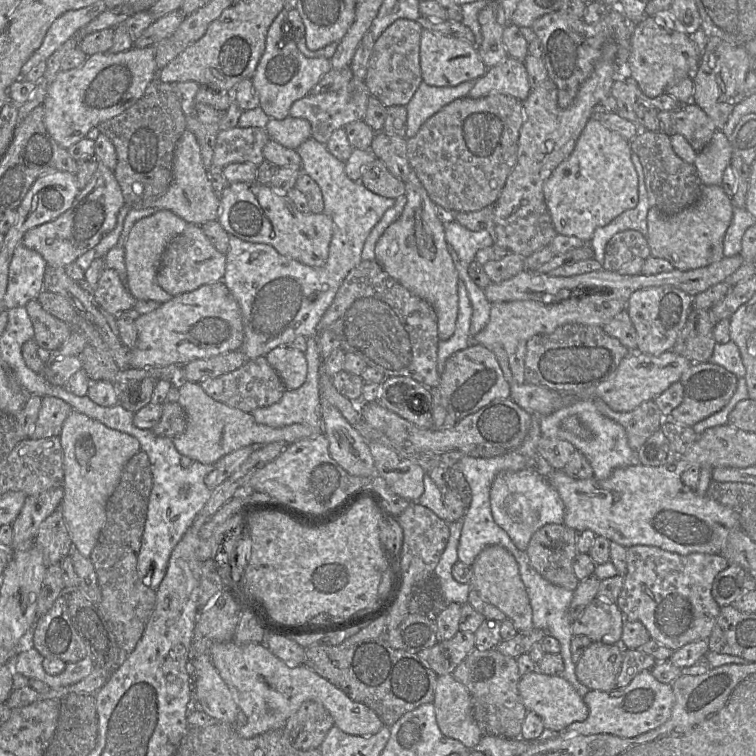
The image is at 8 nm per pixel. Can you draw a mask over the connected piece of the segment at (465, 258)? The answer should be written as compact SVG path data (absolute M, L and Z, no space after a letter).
M457 221L443 222L448 246L457 253L460 261L468 266L475 261L476 253L494 245L487 230L471 231Z

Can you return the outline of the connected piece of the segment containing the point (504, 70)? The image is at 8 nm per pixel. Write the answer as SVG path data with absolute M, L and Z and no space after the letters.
M509 56L504 62L487 68L486 73L476 80L467 96L477 99L492 93L500 93L523 102L530 91L524 62Z

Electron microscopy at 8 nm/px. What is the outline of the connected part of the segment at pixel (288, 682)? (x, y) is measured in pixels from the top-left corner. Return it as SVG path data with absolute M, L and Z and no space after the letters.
M234 640L215 642L210 645L209 655L219 675L231 691L240 713L233 725L239 727L243 738L253 738L267 731L283 729L288 719L299 709L302 703L312 700L321 703L334 720L334 726L343 732L355 736L372 736L384 726L380 717L368 706L356 702L327 679L318 675L305 665L288 665L276 657L265 644L238 644Z

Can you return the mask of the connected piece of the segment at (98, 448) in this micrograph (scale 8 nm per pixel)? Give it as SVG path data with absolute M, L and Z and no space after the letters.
M76 410L66 418L60 441L64 466L61 510L72 544L89 558L106 521L107 501L118 486L124 467L141 451L141 446L135 437L111 429Z

